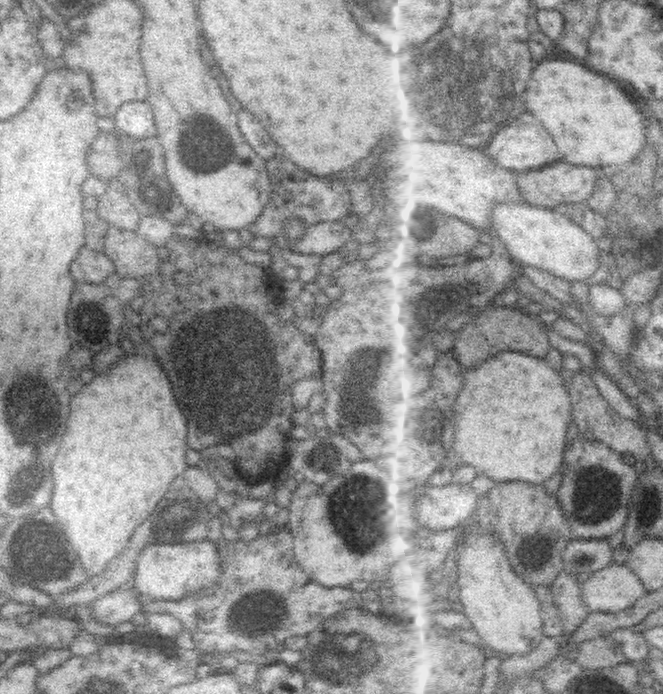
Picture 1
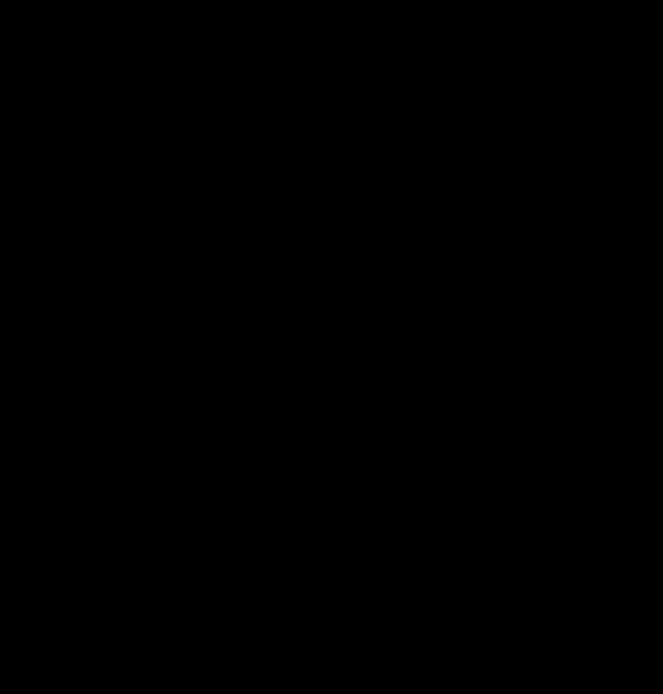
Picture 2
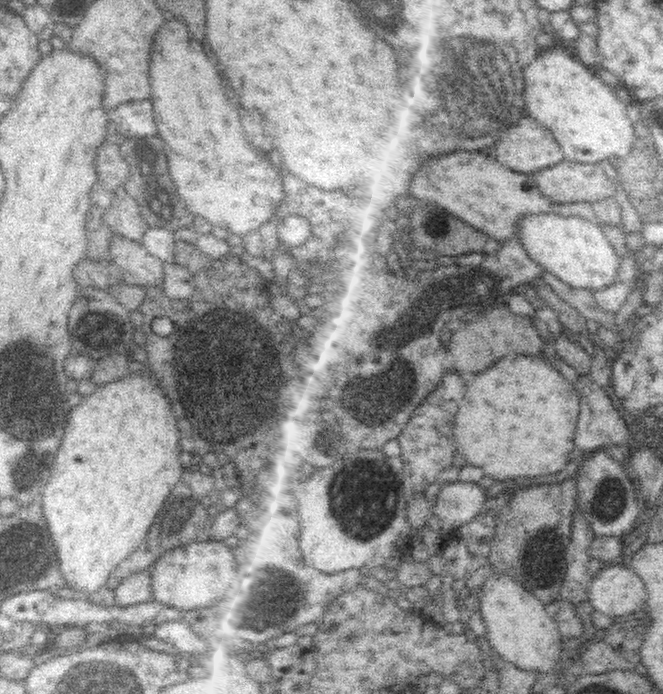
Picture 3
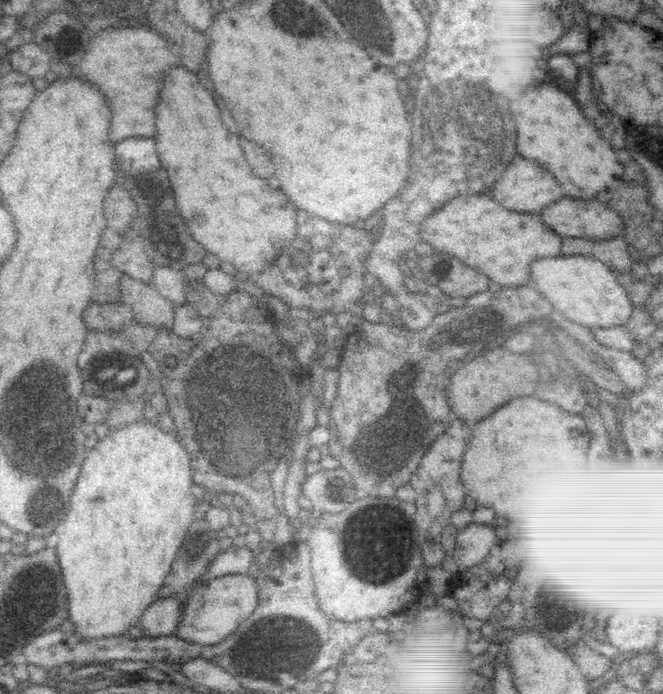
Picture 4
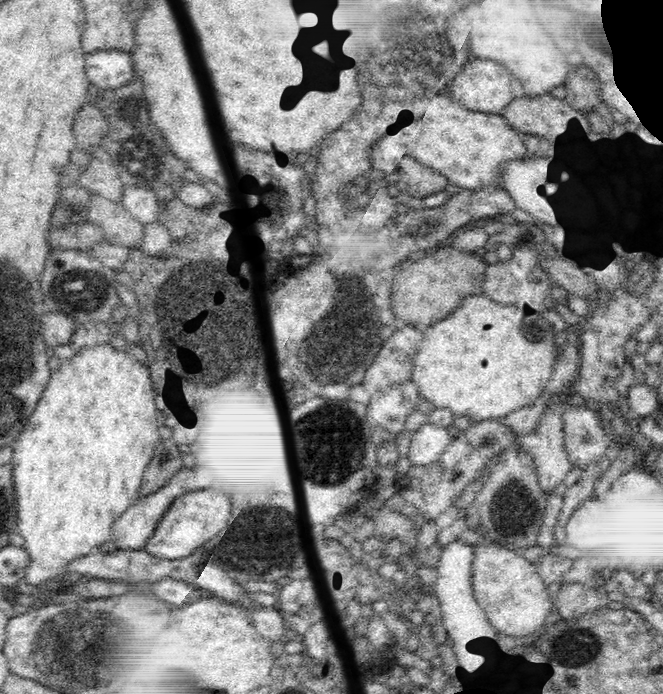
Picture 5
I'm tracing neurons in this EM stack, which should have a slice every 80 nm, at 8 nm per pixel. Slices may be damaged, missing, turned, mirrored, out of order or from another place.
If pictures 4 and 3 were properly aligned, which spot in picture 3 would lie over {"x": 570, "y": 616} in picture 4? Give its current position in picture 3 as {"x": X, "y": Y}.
{"x": 556, "y": 578}

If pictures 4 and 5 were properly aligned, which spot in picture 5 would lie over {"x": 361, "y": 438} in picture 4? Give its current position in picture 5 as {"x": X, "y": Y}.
{"x": 305, "y": 339}

